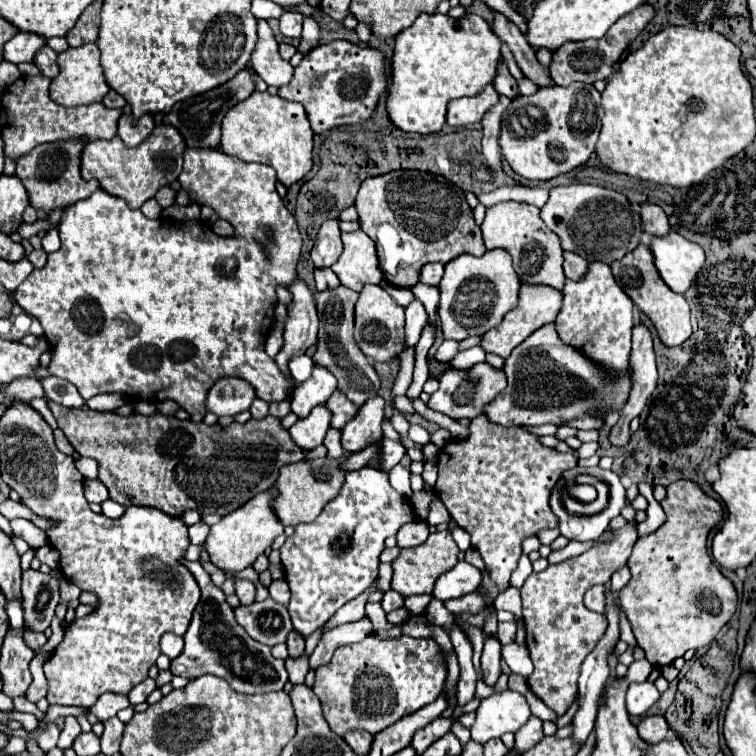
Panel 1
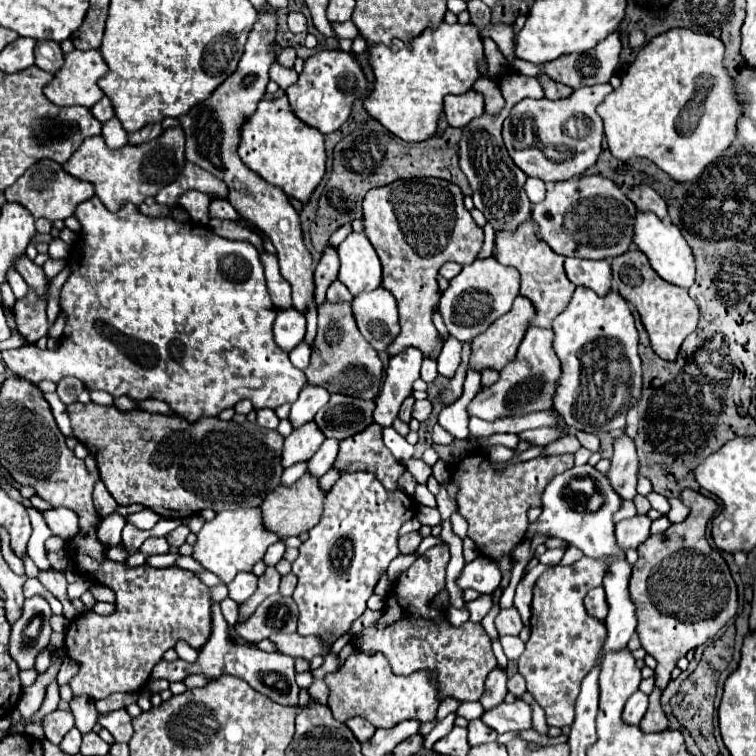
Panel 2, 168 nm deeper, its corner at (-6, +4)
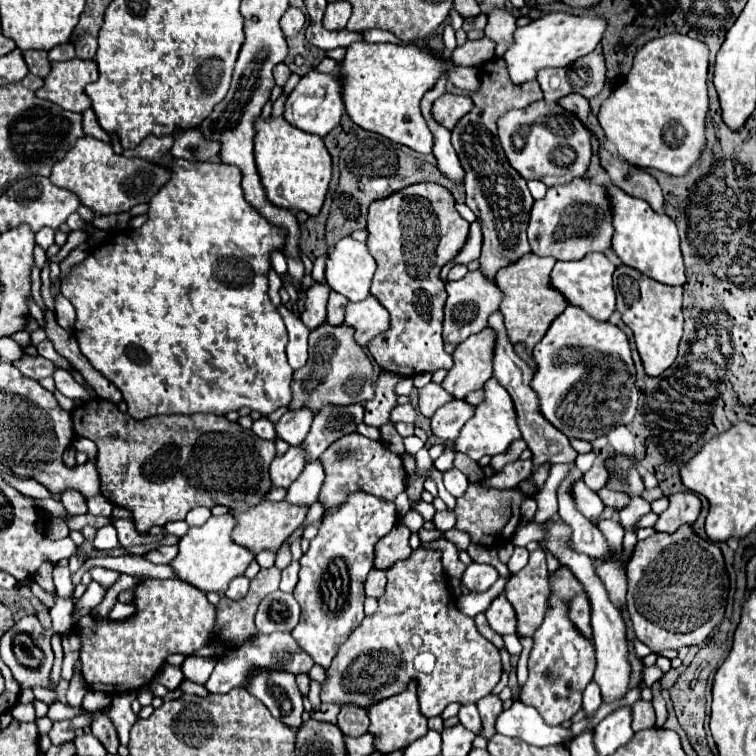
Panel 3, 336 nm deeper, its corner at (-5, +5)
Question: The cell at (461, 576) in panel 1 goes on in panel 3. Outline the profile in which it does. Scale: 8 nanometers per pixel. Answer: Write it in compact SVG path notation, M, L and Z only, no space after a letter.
M480 563L468 565L462 575L462 583L470 591L486 591L496 579L498 579L498 571L492 565L480 565Z

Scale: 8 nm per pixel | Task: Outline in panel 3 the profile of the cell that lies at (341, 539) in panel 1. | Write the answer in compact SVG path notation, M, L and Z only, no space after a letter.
M356 491L348 497L348 501L328 517L322 519L322 525L318 529L318 535L310 541L308 553L300 559L300 581L294 589L294 597L302 607L300 623L292 629L292 637L296 643L314 659L316 665L328 669L334 655L338 653L340 645L350 637L350 633L362 623L364 619L364 581L366 575L372 569L374 563L374 545L390 533L390 529L396 525L396 509L394 503L380 501L374 495L368 495L364 491Z

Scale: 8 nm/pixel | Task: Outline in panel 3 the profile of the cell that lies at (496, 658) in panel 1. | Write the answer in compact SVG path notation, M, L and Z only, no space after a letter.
M486 695L484 699L480 699L478 703L478 711L482 717L482 729L480 729L480 737L490 739L492 735L496 735L496 717L502 713L502 701L496 695Z

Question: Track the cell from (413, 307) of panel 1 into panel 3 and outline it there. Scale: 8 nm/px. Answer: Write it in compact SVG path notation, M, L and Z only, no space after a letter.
M380 373L378 385L376 385L376 397L368 403L364 403L364 423L372 427L382 427L388 423L390 411L396 407L396 393L394 385L400 381L400 375L394 373Z

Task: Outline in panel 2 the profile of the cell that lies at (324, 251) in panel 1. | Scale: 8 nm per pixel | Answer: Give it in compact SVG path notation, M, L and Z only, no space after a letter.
M327 244L325 252L323 252L323 256L315 268L315 302L317 304L325 302L325 290L337 278L337 270L339 270L337 248Z

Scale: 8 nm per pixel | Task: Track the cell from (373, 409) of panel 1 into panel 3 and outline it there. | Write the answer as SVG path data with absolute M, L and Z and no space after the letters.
M358 433L336 439L320 455L320 463L324 465L324 473L326 473L326 479L320 489L320 497L318 497L318 501L324 505L324 515L344 505L348 495L354 493L356 489L364 493L372 493L374 497L380 497L384 501L394 501L396 495L406 489L408 473L402 467L400 455L388 451L388 447L384 447L380 441L366 439Z

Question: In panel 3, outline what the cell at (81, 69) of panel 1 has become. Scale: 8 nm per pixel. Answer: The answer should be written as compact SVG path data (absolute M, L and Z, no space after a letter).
M62 61L52 63L48 77L44 77L44 85L36 91L36 97L52 101L68 111L82 113L90 107L88 97L84 95L84 87L98 79L98 67L94 61Z

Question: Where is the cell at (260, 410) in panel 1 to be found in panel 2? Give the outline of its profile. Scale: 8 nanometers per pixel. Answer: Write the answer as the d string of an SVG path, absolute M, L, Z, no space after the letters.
M261 408L261 410L257 410L257 424L263 426L263 428L277 428L279 418L277 418L275 410L271 410L271 408Z

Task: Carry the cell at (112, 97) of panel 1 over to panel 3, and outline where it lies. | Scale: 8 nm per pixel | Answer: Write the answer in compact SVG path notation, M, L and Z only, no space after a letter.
M86 109L86 111L82 113L82 127L84 127L84 133L86 133L86 135L92 135L92 137L96 137L96 139L100 139L100 141L112 145L110 135L108 135L100 125L98 125L96 115L94 115L92 109Z

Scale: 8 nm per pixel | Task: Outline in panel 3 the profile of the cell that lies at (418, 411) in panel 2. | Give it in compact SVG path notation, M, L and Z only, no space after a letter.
M406 403L406 405L398 405L396 409L392 409L390 423L400 423L400 421L414 423L414 419L416 419L416 409L410 403Z

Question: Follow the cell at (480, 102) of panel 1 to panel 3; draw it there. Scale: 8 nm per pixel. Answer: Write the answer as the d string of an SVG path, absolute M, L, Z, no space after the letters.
M444 93L442 97L438 97L432 103L430 113L432 113L432 119L438 125L444 125L446 129L452 129L470 109L472 109L472 101L468 97Z

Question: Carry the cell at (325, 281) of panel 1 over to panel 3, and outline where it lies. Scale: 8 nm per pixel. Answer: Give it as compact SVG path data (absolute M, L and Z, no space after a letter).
M330 291L328 299L328 319L326 323L330 325L342 325L344 323L344 307L348 305L348 299L336 291Z

